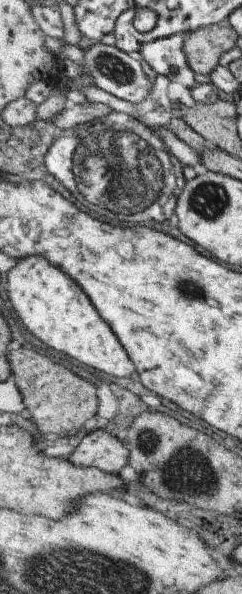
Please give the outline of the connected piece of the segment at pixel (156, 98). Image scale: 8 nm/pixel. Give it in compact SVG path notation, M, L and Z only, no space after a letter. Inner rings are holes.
M157 74L153 90L141 103L131 103L108 94L96 85L84 88L80 92L86 95L90 103L104 103L112 107L117 113L126 113L137 118L153 132L154 127L169 128L174 104L168 97L168 86L171 80L164 75Z

